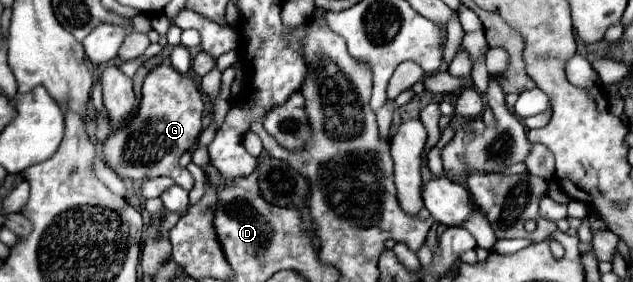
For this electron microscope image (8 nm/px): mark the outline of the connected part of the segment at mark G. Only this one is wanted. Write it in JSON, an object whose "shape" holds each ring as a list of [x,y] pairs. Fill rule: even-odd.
{"shape":[[[159,64],[155,66],[143,80],[143,90],[141,90],[141,102],[137,112],[125,120],[125,124],[117,130],[113,130],[107,140],[103,142],[103,158],[105,164],[119,176],[125,180],[147,180],[147,178],[157,178],[157,176],[169,176],[173,178],[183,190],[191,190],[193,188],[193,176],[189,174],[189,170],[179,166],[179,158],[183,152],[191,150],[199,138],[203,130],[203,92],[199,88],[199,84],[187,76],[177,72],[173,66],[169,64]]]}

